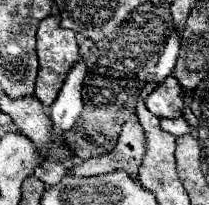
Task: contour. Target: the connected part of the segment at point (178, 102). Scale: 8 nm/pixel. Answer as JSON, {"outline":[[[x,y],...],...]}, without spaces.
{"outline":[[[168,76],[148,98],[146,106],[152,114],[160,118],[176,118],[182,114],[184,106],[184,90],[180,88],[174,76]]]}

